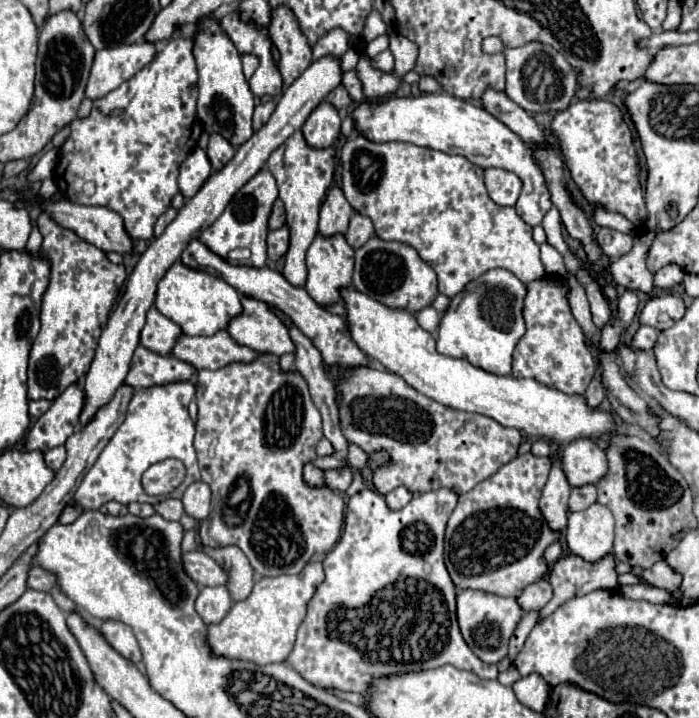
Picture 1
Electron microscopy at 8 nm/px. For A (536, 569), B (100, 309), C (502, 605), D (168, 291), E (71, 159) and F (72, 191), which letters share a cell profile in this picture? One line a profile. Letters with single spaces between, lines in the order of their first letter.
A
B
C
D
E F

